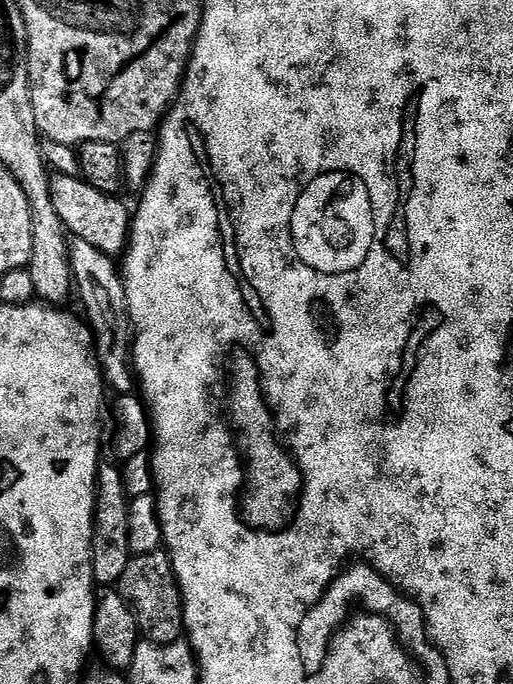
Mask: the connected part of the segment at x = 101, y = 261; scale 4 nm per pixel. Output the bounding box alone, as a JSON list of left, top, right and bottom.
[71,239,138,396]

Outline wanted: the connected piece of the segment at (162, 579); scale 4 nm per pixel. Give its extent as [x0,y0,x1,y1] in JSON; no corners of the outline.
[118,550,185,644]

